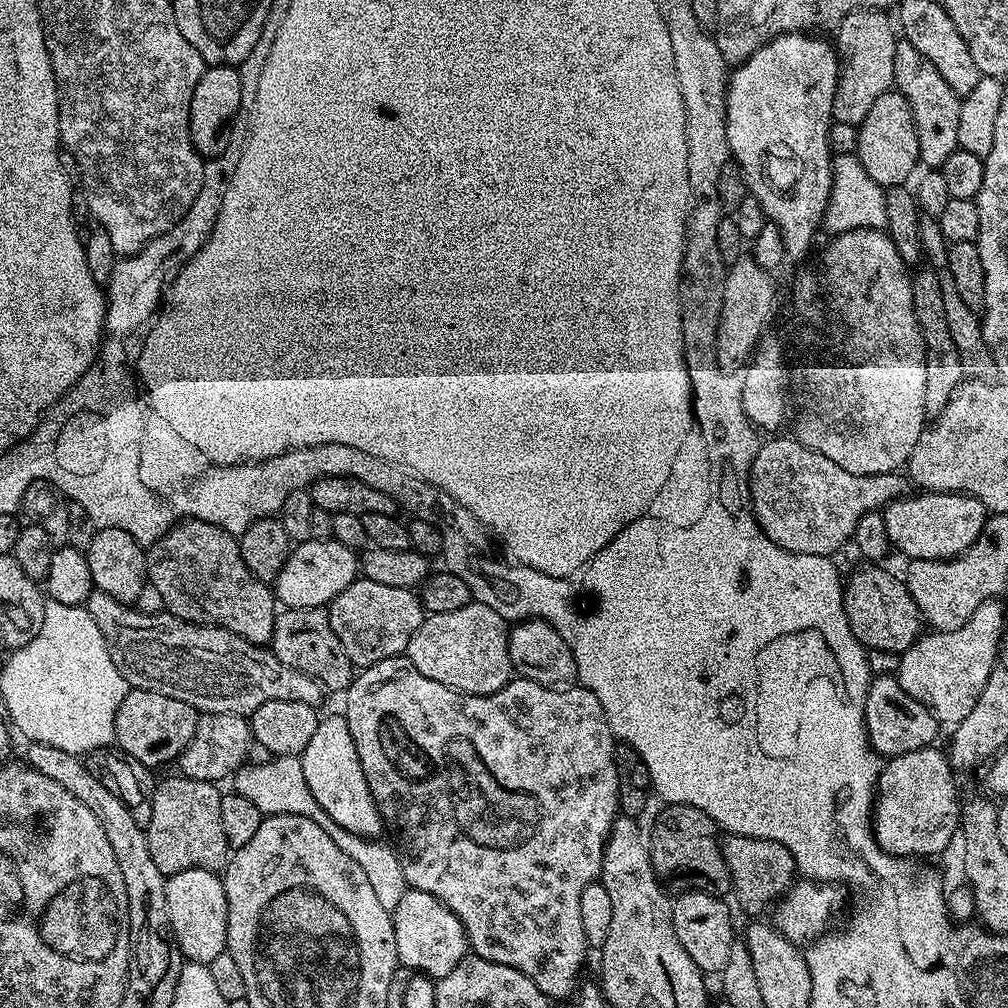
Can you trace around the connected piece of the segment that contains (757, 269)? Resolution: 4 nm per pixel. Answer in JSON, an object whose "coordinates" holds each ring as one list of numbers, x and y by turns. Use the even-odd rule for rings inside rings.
{"coordinates":[[748,254,727,265,722,310,716,327,716,361,724,372,740,372,765,335,764,327,768,324,772,306,776,302,776,284,772,276,769,269,758,266,758,262]]}

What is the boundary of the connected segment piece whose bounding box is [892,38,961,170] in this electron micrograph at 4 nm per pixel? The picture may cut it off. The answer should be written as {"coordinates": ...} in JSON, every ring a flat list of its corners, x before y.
{"coordinates":[[903,38,896,41,896,53,894,54,894,78,893,85,910,102,910,110,914,118,914,128,918,134,918,154,920,164,928,170,943,169,946,158,954,154,960,147,958,142,958,110,961,97,950,88,946,78,938,74,934,62]]}

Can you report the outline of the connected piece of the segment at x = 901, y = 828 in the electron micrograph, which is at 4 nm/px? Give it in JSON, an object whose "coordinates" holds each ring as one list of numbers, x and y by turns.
{"coordinates":[[929,746,910,750,910,754,898,754,880,769,874,801,874,831,881,848,894,856,936,856,946,851,961,831,962,796,956,793,957,773,947,751,938,749]]}

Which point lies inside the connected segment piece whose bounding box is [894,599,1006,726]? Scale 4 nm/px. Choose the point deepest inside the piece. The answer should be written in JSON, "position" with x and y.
{"position":[945,671]}

